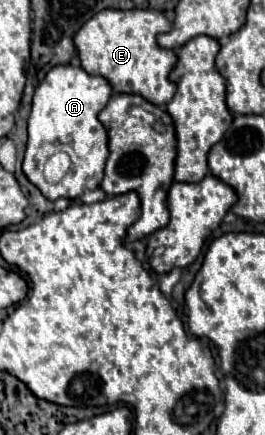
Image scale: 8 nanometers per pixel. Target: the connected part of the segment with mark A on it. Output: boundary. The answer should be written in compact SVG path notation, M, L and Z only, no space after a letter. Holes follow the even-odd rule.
M58 64L54 66L42 84L34 92L32 114L28 118L28 146L22 162L22 170L32 184L36 184L48 200L60 196L78 200L86 188L98 188L104 176L104 164L108 158L108 132L106 126L98 120L98 114L104 110L112 96L112 86L102 76L88 74L82 66ZM66 152L72 158L70 170L58 184L50 184L42 176L46 160L56 154Z

